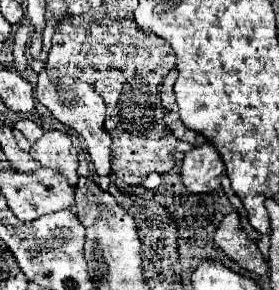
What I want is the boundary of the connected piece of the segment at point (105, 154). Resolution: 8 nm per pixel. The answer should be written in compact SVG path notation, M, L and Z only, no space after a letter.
M39 75L35 93L37 93L37 101L41 101L57 121L61 121L63 125L69 125L83 137L97 175L109 175L111 173L111 135L105 131L105 125L103 125L105 101L101 99L101 95L95 93L91 85L79 79L65 77L61 81L49 81L47 75Z

